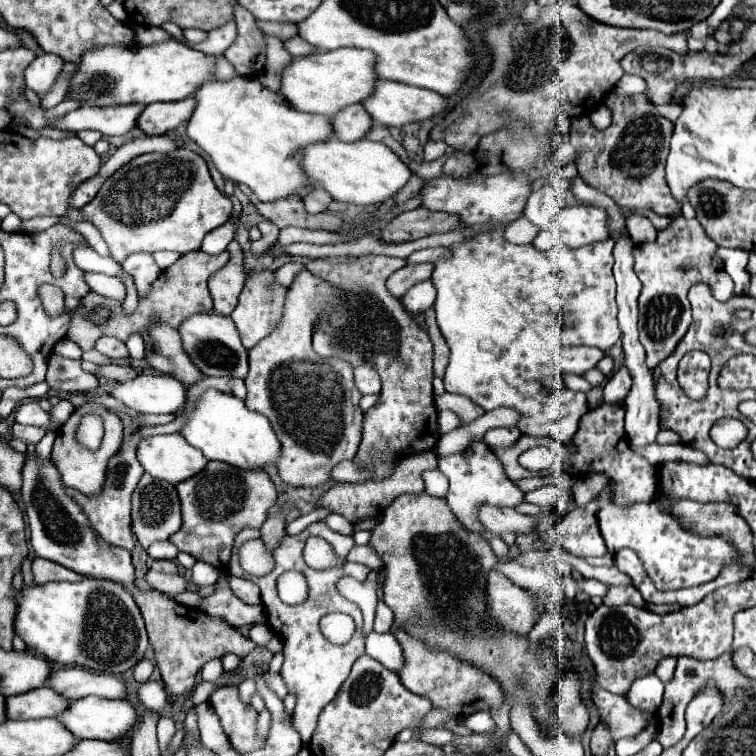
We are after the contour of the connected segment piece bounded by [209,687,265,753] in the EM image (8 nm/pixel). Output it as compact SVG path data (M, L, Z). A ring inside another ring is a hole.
M219 687L209 697L209 703L217 711L225 735L239 753L255 751L265 745L265 741L257 741L257 713L241 703L235 687Z

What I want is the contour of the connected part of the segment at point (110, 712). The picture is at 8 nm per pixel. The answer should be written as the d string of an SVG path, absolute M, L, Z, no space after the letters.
M83 697L77 701L71 701L67 711L63 711L57 717L71 733L75 733L79 739L103 739L103 741L115 741L123 739L137 723L137 711L135 707L125 699L101 699L101 697Z

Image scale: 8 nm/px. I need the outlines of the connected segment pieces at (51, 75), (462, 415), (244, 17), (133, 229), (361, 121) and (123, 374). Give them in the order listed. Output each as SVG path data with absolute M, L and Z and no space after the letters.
M51 53L39 55L25 71L27 87L31 91L49 91L57 81L57 77L61 75L63 65L65 61L61 61L61 57L57 55L51 55Z
M445 393L445 395L441 395L441 397L435 397L435 405L437 405L439 411L441 411L441 409L451 409L451 411L455 411L455 413L459 415L459 419L463 421L463 425L475 421L477 417L481 417L481 415L485 413L485 411L483 411L479 405L475 405L471 399L467 399L467 397L463 397L463 395L451 395L451 393Z
M235 5L237 39L223 53L239 75L259 75L265 65L265 33L257 27L255 17L241 5Z
M179 147L173 153L165 153L165 155L147 153L129 161L125 167L115 171L113 177L109 177L109 181L105 181L97 197L89 205L85 205L81 211L101 231L103 239L107 241L111 257L123 263L125 257L139 251L155 253L155 251L169 249L183 255L199 249L203 237L231 217L233 203L215 187L205 159L189 149Z
M351 105L351 107L343 109L343 111L339 111L331 119L331 123L335 127L337 139L341 139L345 143L365 139L369 129L373 129L373 125L375 125L363 105Z
M83 361L81 367L85 367L93 375L103 375L109 381L129 381L137 377L137 371L127 365L97 365L91 361Z

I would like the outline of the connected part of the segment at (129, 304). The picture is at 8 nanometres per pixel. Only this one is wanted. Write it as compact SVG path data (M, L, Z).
M123 269L119 272L117 277L125 283L127 289L126 297L123 301L124 312L126 314L132 314L138 306L139 300L133 277L128 273L125 273Z

